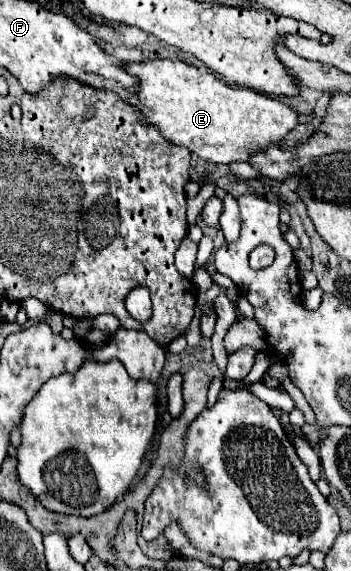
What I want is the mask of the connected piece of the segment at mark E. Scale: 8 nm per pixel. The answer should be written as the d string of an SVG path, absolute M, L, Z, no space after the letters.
M155 59L147 63L129 63L127 71L139 77L137 99L143 105L139 107L139 111L147 117L147 121L151 125L157 125L161 135L165 139L171 139L171 143L185 145L191 153L211 163L231 163L231 161L243 163L251 159L251 153L261 153L263 149L269 149L299 125L299 113L289 105L285 105L283 101L267 97L251 87L227 85L223 83L223 79L217 79L215 73L201 71L179 59L175 61Z

